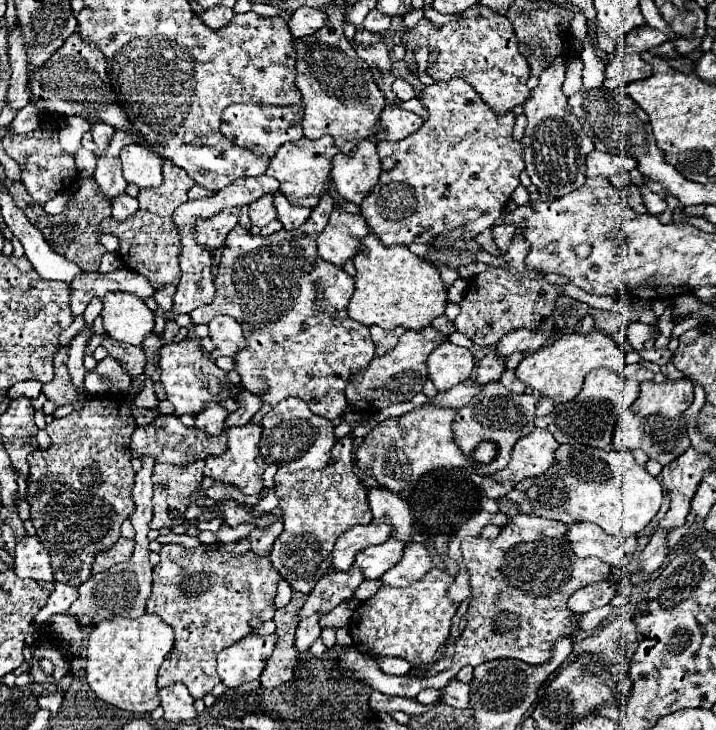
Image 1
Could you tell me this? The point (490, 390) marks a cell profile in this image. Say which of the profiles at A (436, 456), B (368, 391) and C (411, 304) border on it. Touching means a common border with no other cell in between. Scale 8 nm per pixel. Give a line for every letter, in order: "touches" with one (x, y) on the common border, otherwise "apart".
A: touches (453, 436)
B: apart
C: apart

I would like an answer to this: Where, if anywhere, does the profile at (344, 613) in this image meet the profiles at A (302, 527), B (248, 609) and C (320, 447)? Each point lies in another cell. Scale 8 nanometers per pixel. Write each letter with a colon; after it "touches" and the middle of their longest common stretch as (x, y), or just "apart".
A: apart
B: apart
C: apart

